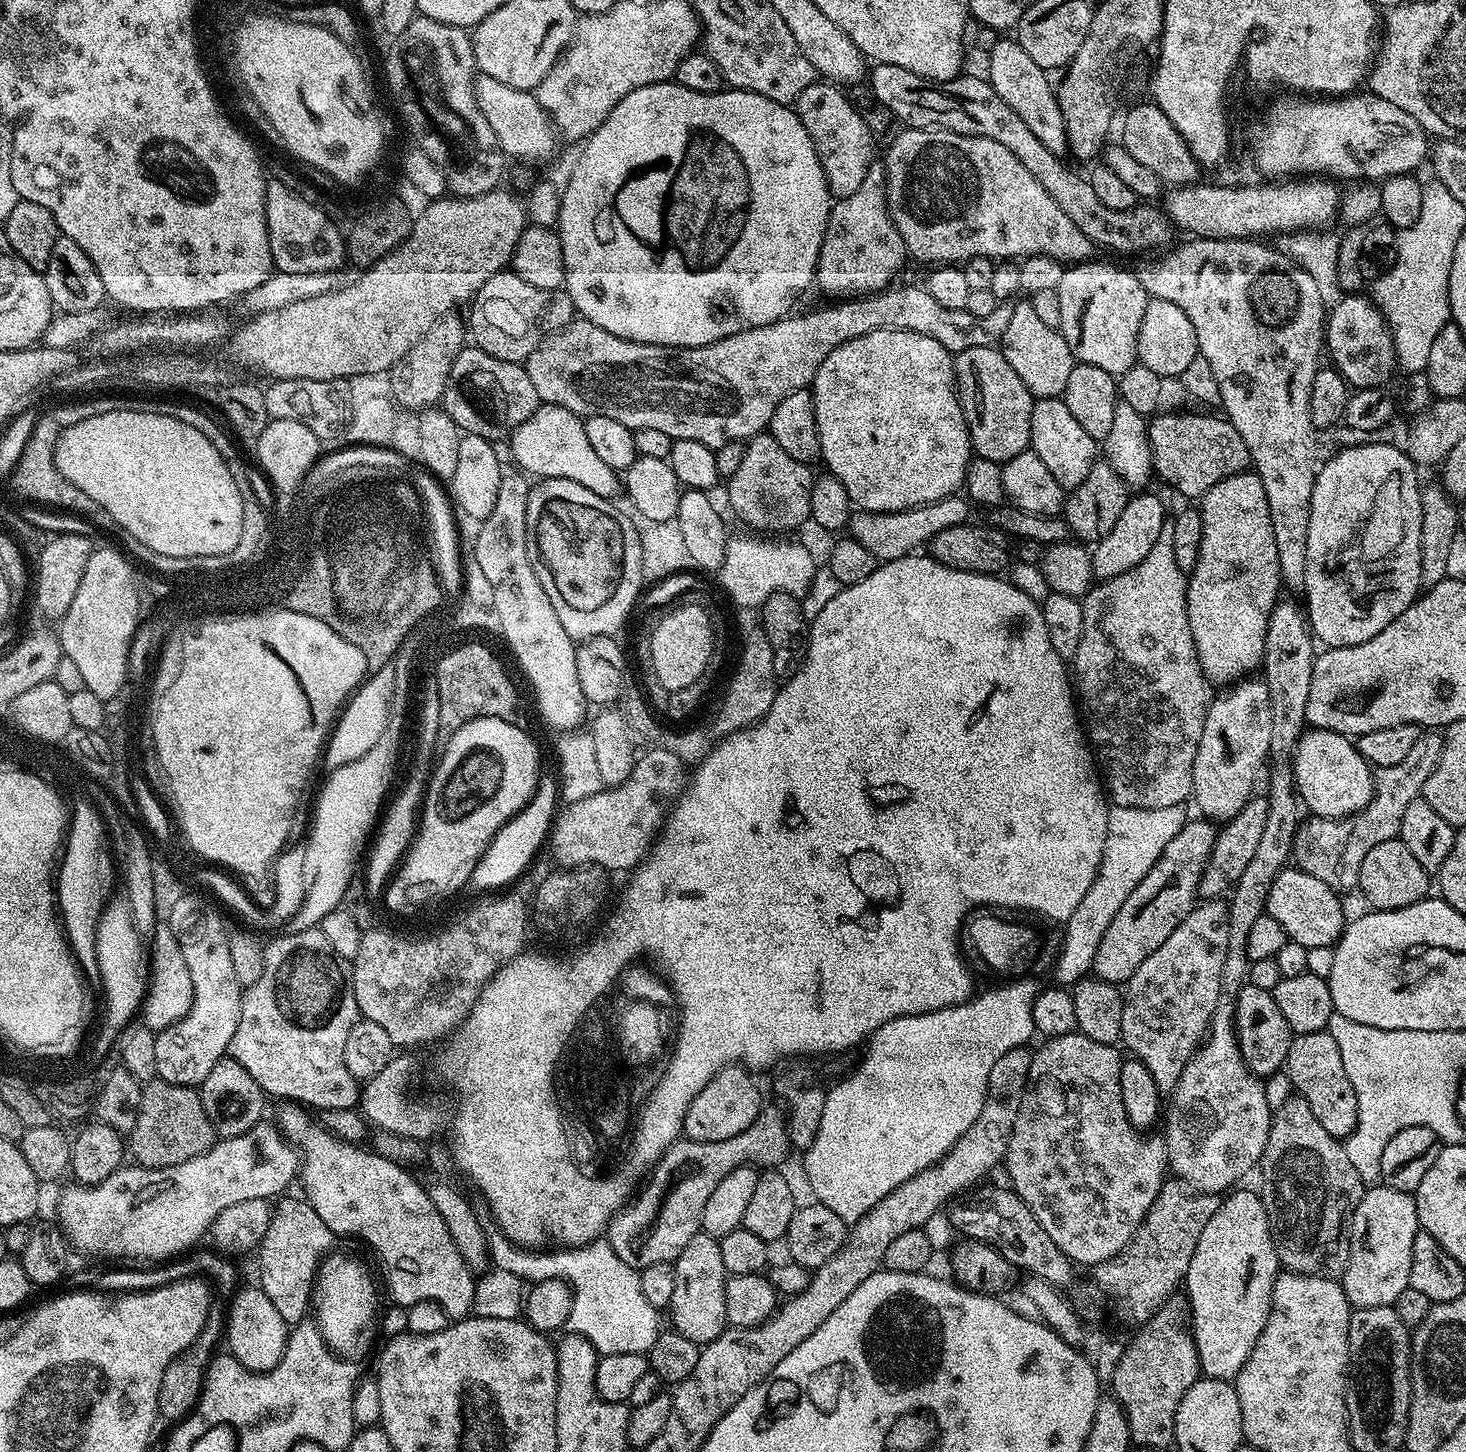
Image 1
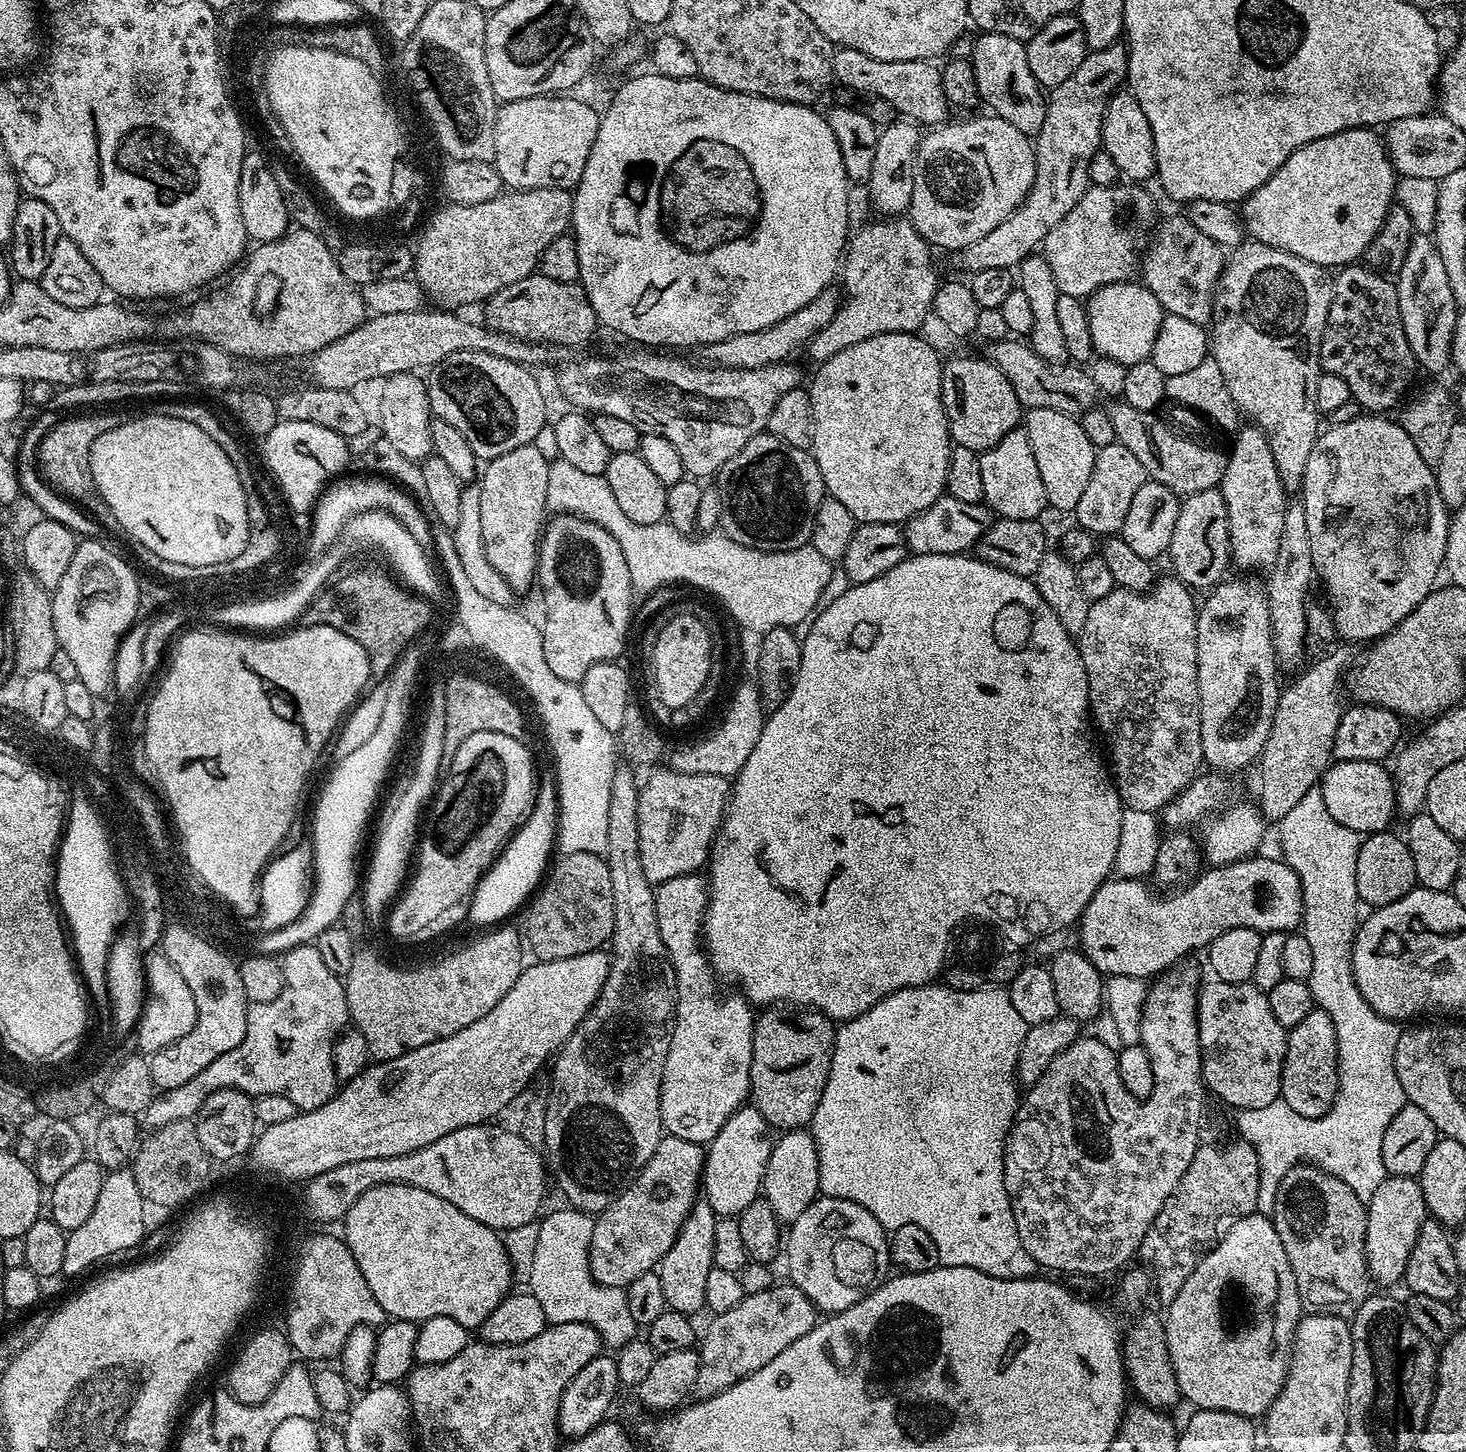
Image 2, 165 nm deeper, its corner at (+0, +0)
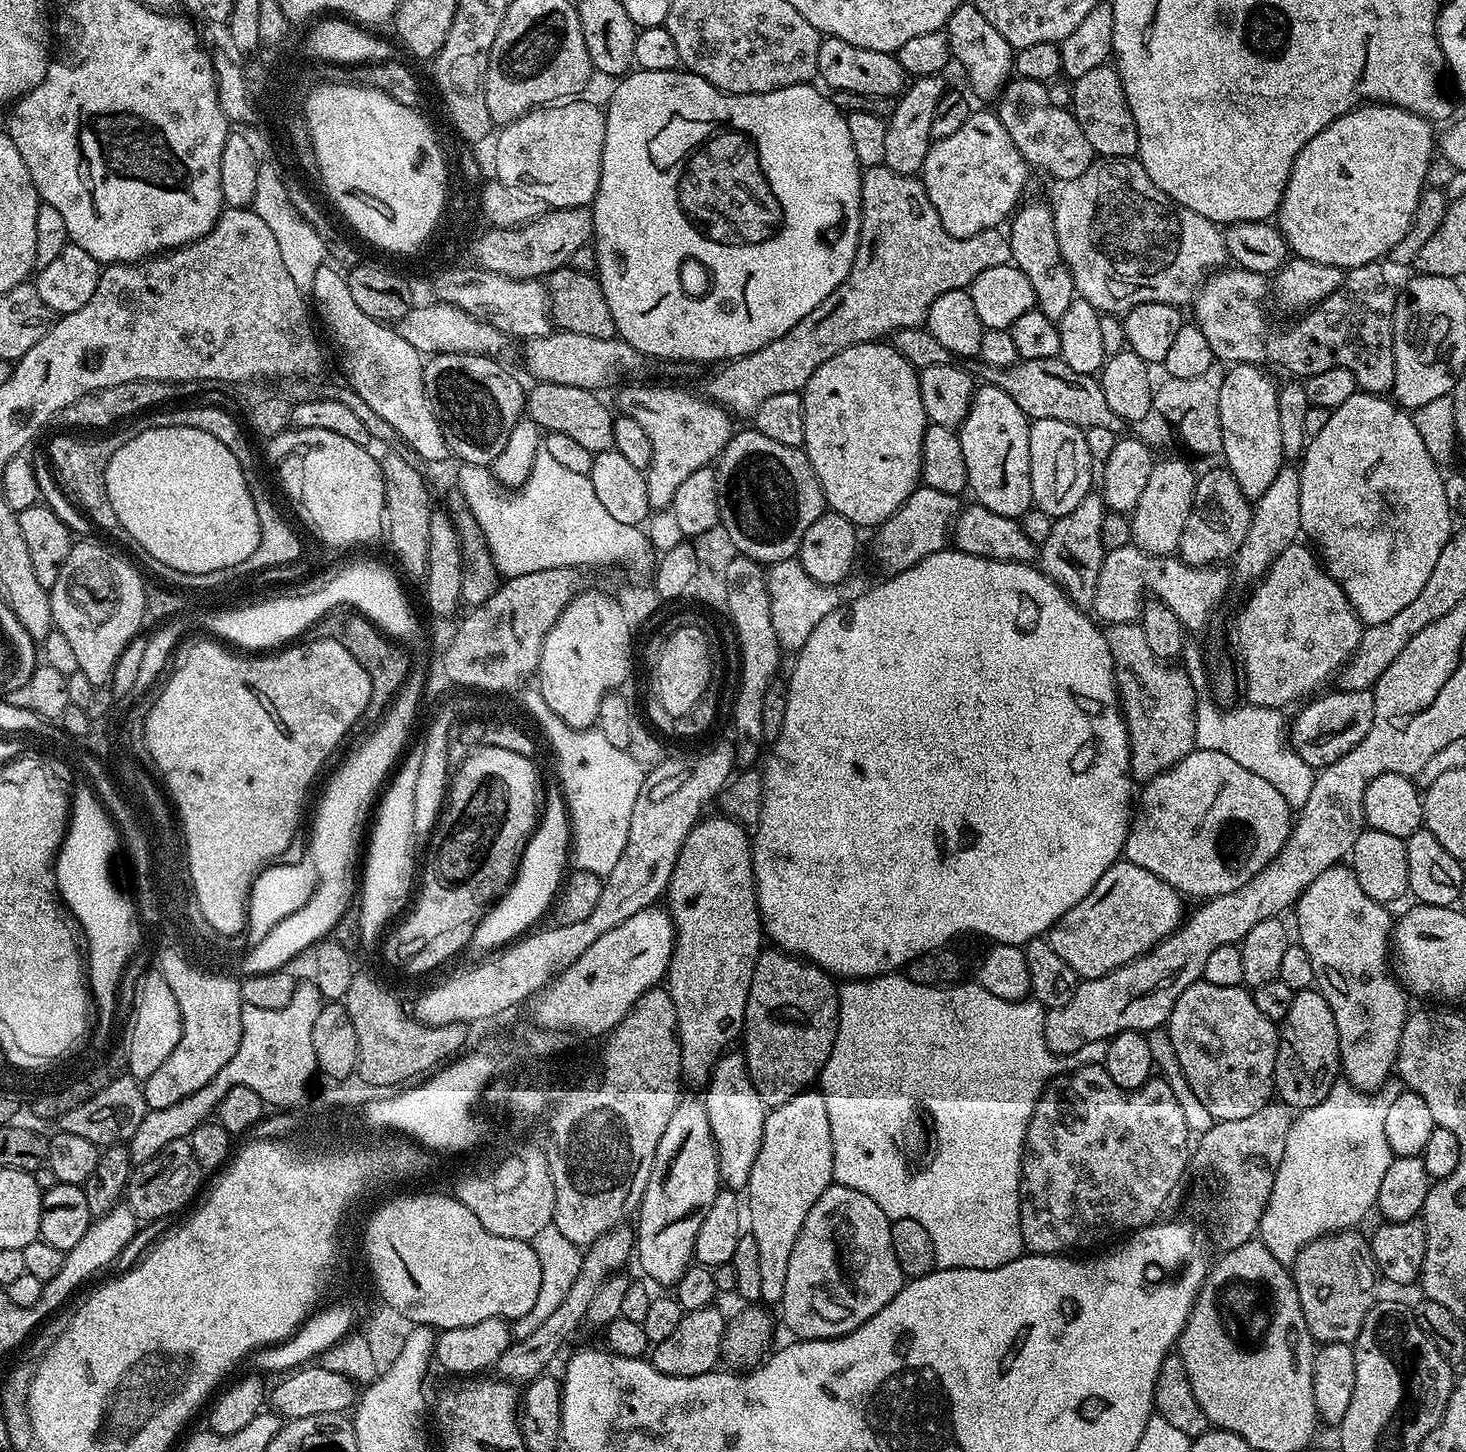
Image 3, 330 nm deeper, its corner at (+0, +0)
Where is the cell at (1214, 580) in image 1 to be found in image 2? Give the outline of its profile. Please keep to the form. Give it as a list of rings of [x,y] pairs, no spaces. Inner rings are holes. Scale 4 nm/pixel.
[[[1244,426],[1235,433],[1232,452],[1227,453],[1226,474],[1220,483],[1222,498],[1226,498],[1226,514],[1230,526],[1231,563],[1249,568],[1256,574],[1259,568],[1268,570],[1278,553],[1282,535],[1286,493],[1278,478],[1278,466],[1274,466],[1274,454],[1270,454],[1268,440],[1261,428]]]

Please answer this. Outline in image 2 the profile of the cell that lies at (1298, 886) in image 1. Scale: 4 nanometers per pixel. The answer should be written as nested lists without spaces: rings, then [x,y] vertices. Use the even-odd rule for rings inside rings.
[[[1253,854],[1246,860],[1233,864],[1212,866],[1201,871],[1191,884],[1169,891],[1168,896],[1155,896],[1153,885],[1140,878],[1109,878],[1090,898],[1086,910],[1078,921],[1080,943],[1085,958],[1105,977],[1132,975],[1147,981],[1159,977],[1169,968],[1179,965],[1183,956],[1195,948],[1207,949],[1216,938],[1232,927],[1249,927],[1261,934],[1266,932],[1291,933],[1299,929],[1304,914],[1304,895],[1300,876],[1283,859],[1267,860],[1261,854]]]

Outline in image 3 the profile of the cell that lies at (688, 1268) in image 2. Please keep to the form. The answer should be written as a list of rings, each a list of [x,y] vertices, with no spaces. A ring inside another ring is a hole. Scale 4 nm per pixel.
[[[681,1099],[670,1123],[666,1125],[666,1134],[662,1134],[662,1142],[658,1142],[654,1174],[651,1175],[648,1188],[640,1199],[638,1217],[640,1221],[634,1224],[634,1252],[640,1256],[640,1268],[649,1276],[647,1279],[653,1285],[679,1284],[689,1266],[693,1263],[696,1254],[696,1239],[698,1230],[702,1226],[706,1214],[710,1214],[710,1206],[714,1206],[714,1198],[722,1190],[720,1179],[720,1160],[714,1142],[714,1134],[710,1130],[708,1111],[704,1109],[703,1099]]]

